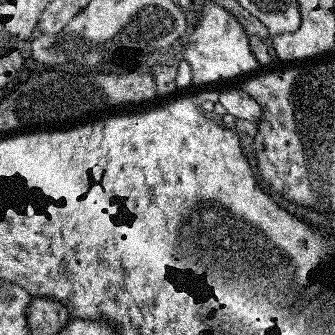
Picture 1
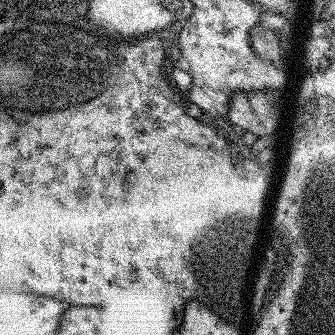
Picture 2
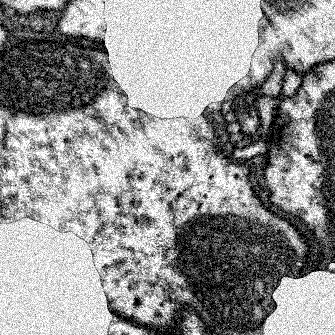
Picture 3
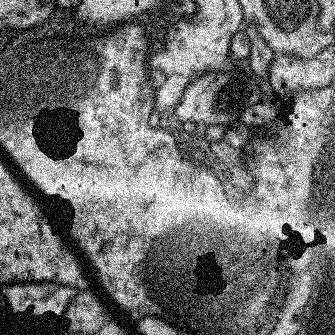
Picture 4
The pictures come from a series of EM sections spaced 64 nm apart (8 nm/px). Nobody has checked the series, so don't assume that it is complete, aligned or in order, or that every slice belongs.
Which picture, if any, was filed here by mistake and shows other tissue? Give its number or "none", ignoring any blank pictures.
none

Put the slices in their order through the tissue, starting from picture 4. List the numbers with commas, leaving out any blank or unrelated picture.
4, 2, 3, 1

